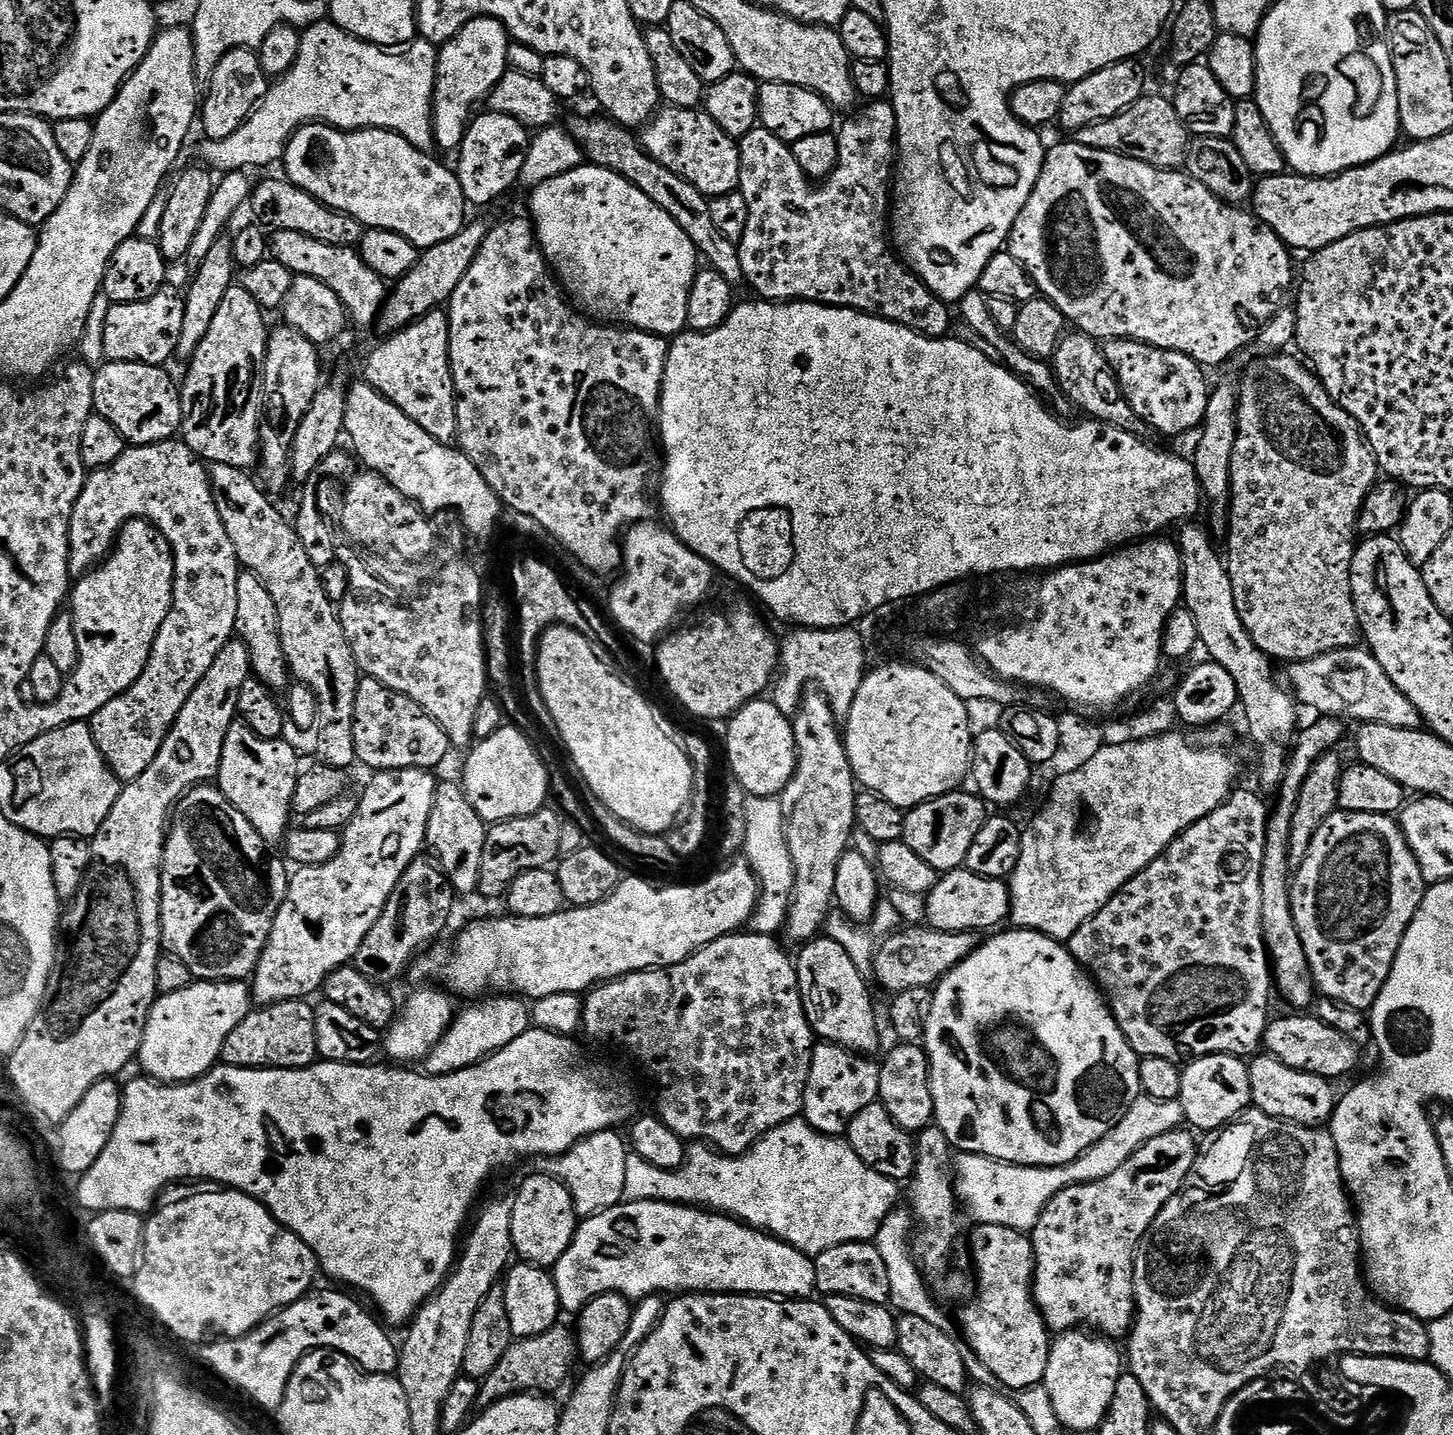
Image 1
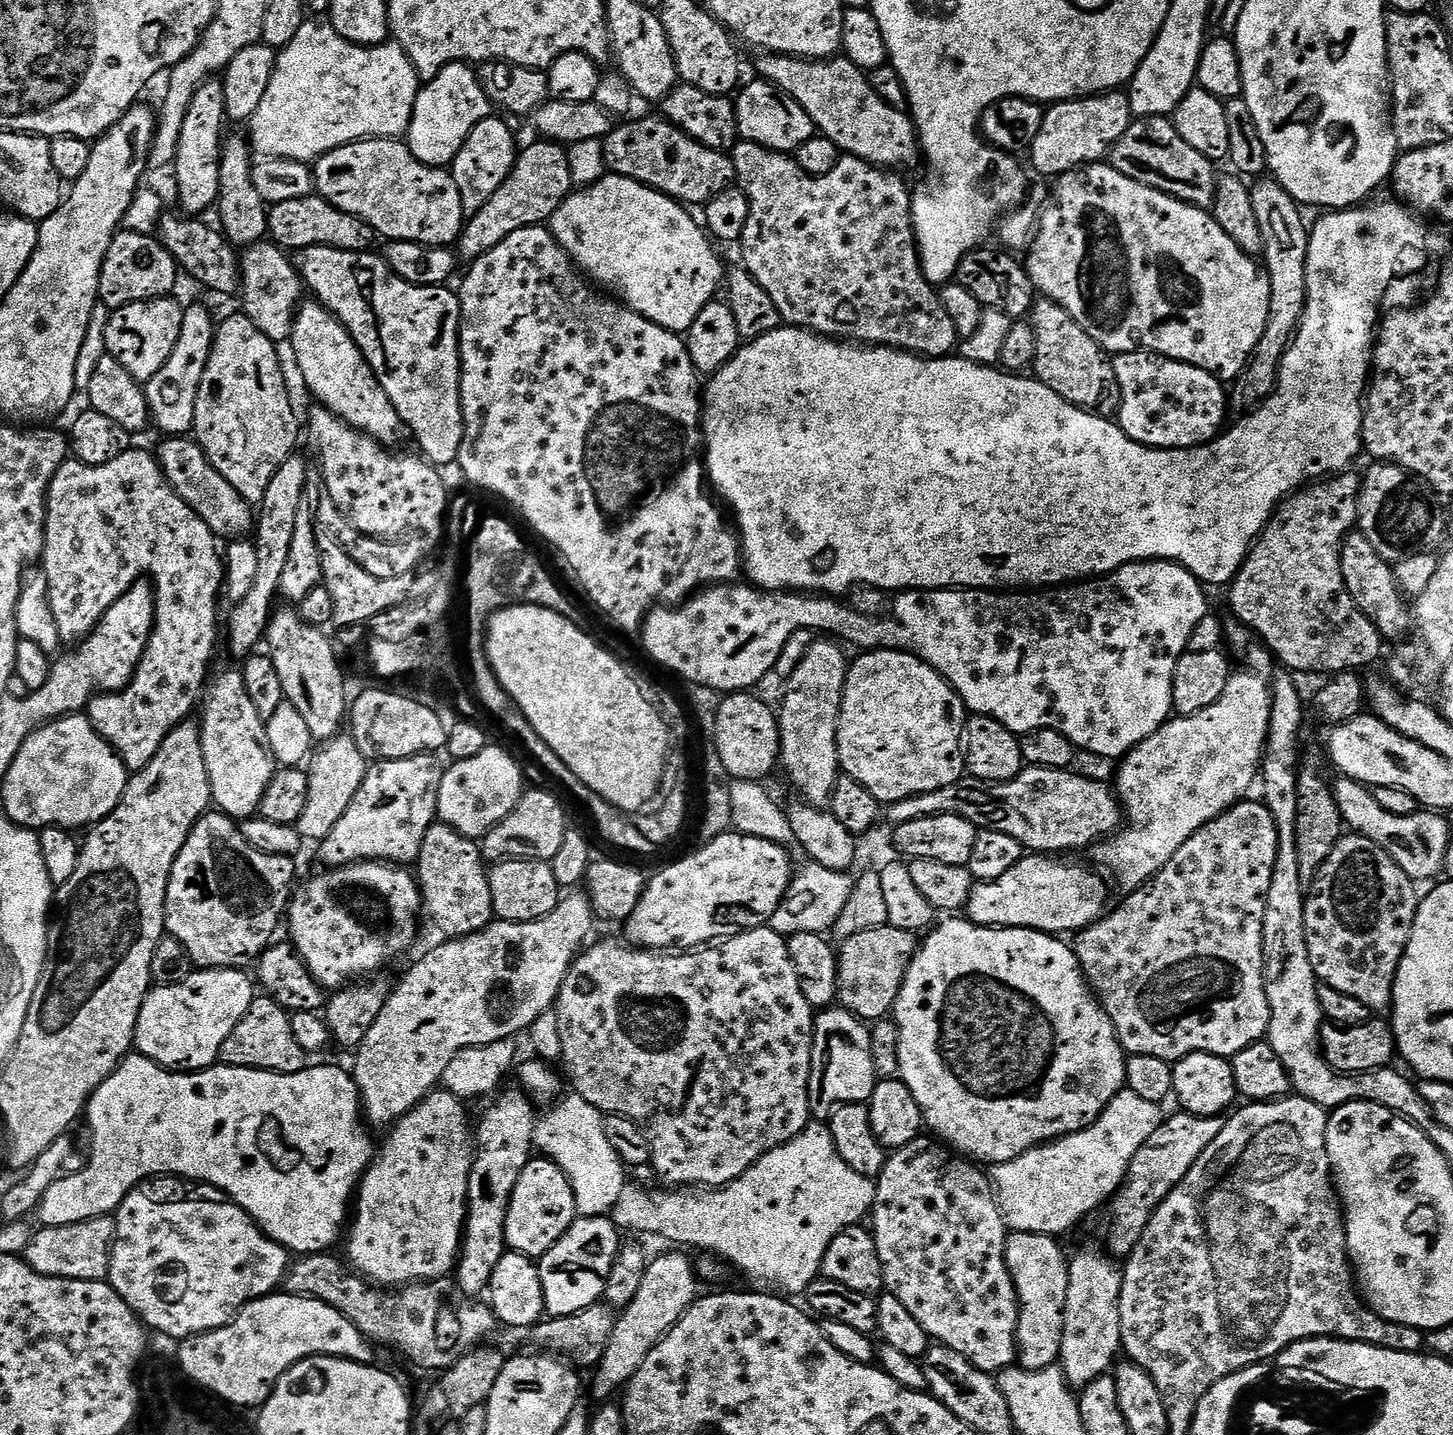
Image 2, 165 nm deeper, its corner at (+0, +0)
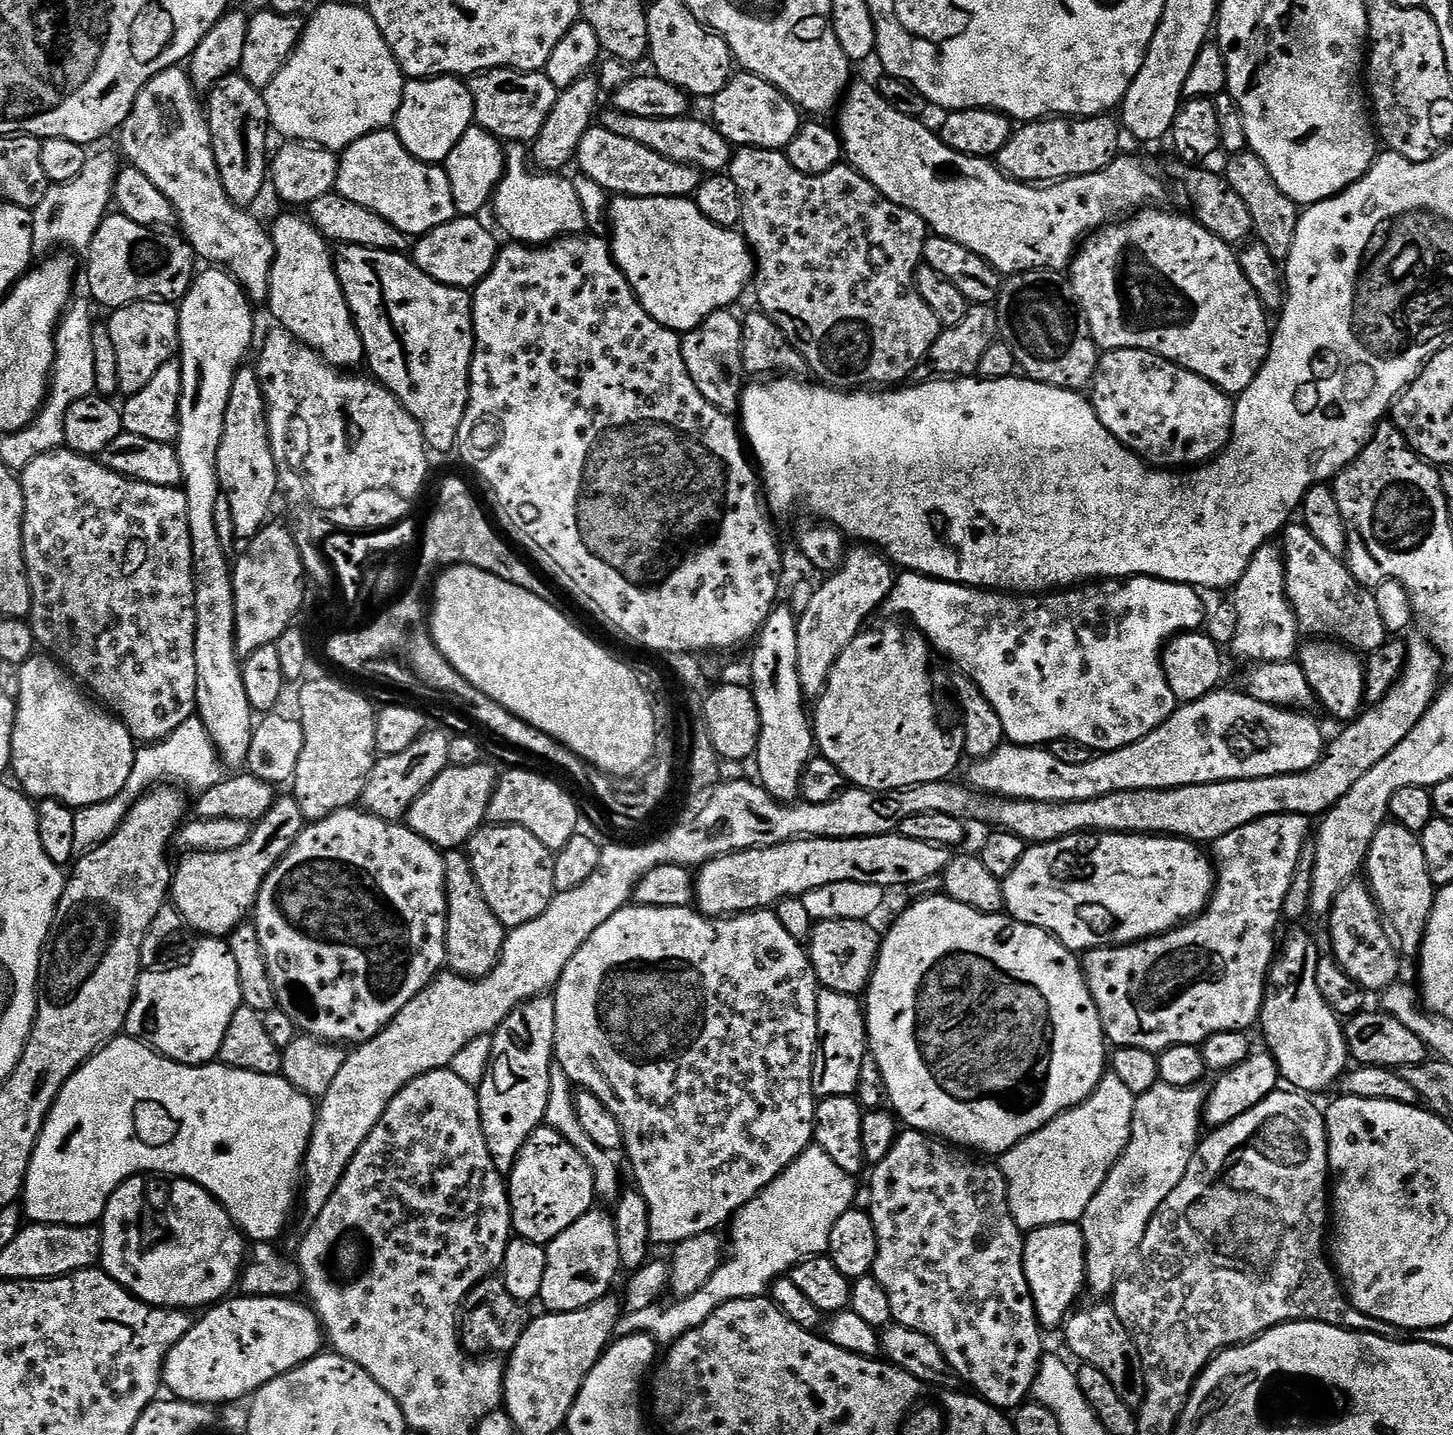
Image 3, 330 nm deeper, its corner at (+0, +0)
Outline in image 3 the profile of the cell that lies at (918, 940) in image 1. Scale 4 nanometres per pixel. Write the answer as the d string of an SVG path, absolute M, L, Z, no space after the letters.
M834 918L833 920L817 920L812 925L812 932L806 941L806 951L812 969L816 975L816 983L821 989L829 988L838 994L850 994L859 997L868 987L868 979L872 977L872 967L880 953L881 933L872 929L873 925L866 920L847 920Z

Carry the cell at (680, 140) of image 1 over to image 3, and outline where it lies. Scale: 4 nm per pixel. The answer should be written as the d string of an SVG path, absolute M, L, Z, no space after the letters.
M593 126L586 134L582 134L582 142L578 142L574 164L575 167L580 167L577 168L579 175L592 179L608 194L616 196L692 198L695 197L702 179L699 168L691 168L689 164L674 162L670 158L662 158L662 154L646 146L638 146L638 142L630 142L630 138L618 138L618 134L610 134L599 126Z

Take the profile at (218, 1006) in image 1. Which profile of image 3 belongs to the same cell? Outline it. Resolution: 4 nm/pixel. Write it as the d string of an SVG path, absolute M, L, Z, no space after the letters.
M200 938L196 944L196 949L188 956L185 964L180 964L177 968L173 966L165 966L159 970L141 971L138 982L136 983L136 993L132 999L130 1010L126 1014L126 1022L124 1023L124 1032L131 1036L134 1040L141 1040L143 1044L153 1048L155 1052L166 1057L167 1060L177 1060L179 1064L201 1064L213 1063L220 1055L220 1047L222 1046L222 1038L226 1036L226 1029L230 1026L230 1018L234 1018L234 1014L242 1007L244 999L242 998L242 986L238 982L238 964L234 962L234 954L228 949L228 940L224 938Z

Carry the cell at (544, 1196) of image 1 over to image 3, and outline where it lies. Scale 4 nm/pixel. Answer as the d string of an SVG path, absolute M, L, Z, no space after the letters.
M541 1126L522 1146L522 1150L516 1159L516 1165L512 1167L510 1175L507 1177L508 1201L512 1207L512 1232L519 1239L529 1240L535 1244L545 1246L551 1244L558 1234L562 1234L582 1214L586 1214L593 1207L592 1200L597 1199L596 1183L592 1177L590 1166L586 1158L573 1144L566 1142L562 1134L558 1134L553 1128Z

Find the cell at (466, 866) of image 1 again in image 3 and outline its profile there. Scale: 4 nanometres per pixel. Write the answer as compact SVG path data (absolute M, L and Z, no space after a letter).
M448 850L444 857L444 889L446 890L446 902L448 903L448 925L446 926L446 950L448 958L447 967L458 976L469 978L482 978L494 970L494 966L500 960L500 951L504 948L506 929L502 922L490 910L486 898L482 898L482 890L478 886L478 878L474 878L474 872L470 866L467 855L460 850Z

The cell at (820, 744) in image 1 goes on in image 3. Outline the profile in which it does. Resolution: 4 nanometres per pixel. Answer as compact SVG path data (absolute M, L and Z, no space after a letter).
M856 546L853 552L851 549L845 555L840 568L825 579L828 581L815 589L810 606L796 621L798 682L805 697L815 698L822 694L834 662L838 662L842 650L850 646L865 627L864 619L887 600L893 579L894 568L887 556L878 554L872 546Z

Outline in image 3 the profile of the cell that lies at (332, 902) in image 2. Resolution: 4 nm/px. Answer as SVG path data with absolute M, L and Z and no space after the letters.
M356 806L343 808L326 818L311 821L300 831L290 850L266 874L258 890L256 907L251 909L250 920L262 946L275 1007L296 1027L297 1033L338 1045L363 1044L365 1040L378 1035L400 1013L402 1006L406 1006L410 998L414 998L431 980L435 980L445 967L448 958L448 903L444 889L444 857L441 849L435 848L426 838L414 834L407 823L384 820Z

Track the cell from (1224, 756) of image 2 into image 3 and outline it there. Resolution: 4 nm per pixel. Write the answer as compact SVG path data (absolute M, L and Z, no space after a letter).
M1269 542L1254 554L1246 574L1237 582L1230 602L1238 610L1238 634L1234 634L1231 651L1236 651L1247 662L1282 662L1297 655L1302 633L1292 603L1286 594L1284 557L1279 547Z

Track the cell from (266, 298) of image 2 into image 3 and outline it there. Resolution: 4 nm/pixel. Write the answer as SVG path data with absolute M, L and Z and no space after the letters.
M183 67L168 68L150 78L150 82L146 82L146 86L138 94L130 114L118 129L119 151L131 167L142 170L142 174L146 174L146 178L150 178L150 182L154 182L154 186L158 186L158 190L166 194L166 198L170 198L170 206L174 206L179 227L184 227L182 235L197 257L205 265L231 272L249 300L267 301L274 258L272 233L251 216L248 208L239 208L237 204L230 202L226 190L222 190L222 178L218 174L214 158L206 112L201 101L199 104L196 99L198 93Z

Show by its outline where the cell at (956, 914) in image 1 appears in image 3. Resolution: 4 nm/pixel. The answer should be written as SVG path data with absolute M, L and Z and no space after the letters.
M1077 832L1075 836L1063 836L1060 840L1049 844L1025 847L1022 862L1018 862L1014 870L1010 870L1010 874L1002 883L1007 915L1023 924L1046 930L1054 939L1063 942L1071 952L1083 954L1091 948L1120 948L1123 944L1136 944L1140 940L1148 940L1152 936L1160 936L1163 932L1178 928L1193 916L1199 916L1212 898L1212 889L1216 887L1216 868L1209 853L1201 845L1191 840L1179 840L1177 836L1149 836L1126 832Z

